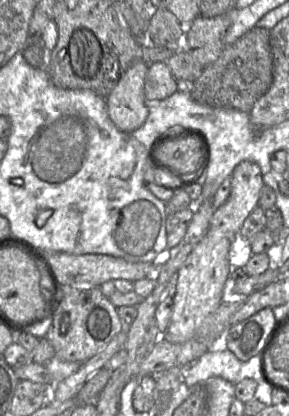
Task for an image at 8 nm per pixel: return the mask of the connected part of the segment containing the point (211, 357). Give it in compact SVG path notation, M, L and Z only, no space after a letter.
M229 349L220 352L206 352L186 368L183 382L190 390L211 377L221 377L236 385L240 382L241 364L242 362Z

